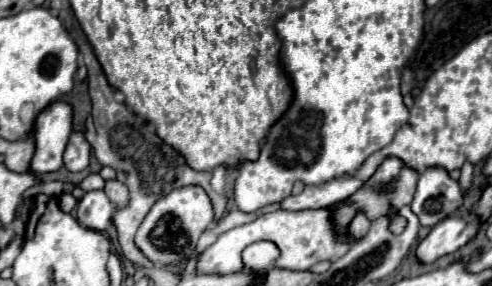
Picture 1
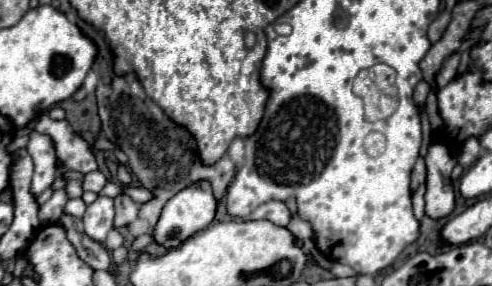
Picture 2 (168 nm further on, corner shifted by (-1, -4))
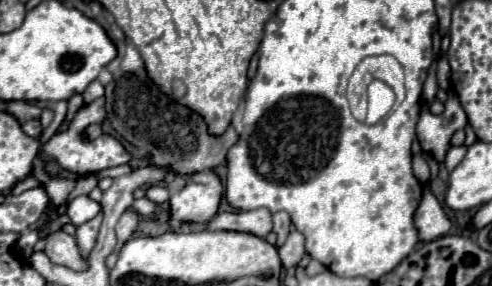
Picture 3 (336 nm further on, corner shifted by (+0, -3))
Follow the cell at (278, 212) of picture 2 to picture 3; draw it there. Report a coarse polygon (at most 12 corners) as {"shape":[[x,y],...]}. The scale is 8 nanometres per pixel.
{"shape":[[263,208],[223,212],[209,230],[239,230],[265,238],[273,214]]}

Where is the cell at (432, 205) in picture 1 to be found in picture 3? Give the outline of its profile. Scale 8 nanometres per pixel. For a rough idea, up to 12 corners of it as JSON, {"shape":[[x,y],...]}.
{"shape":[[449,94],[445,112],[425,110],[417,122],[423,152],[443,162],[467,114]]}

